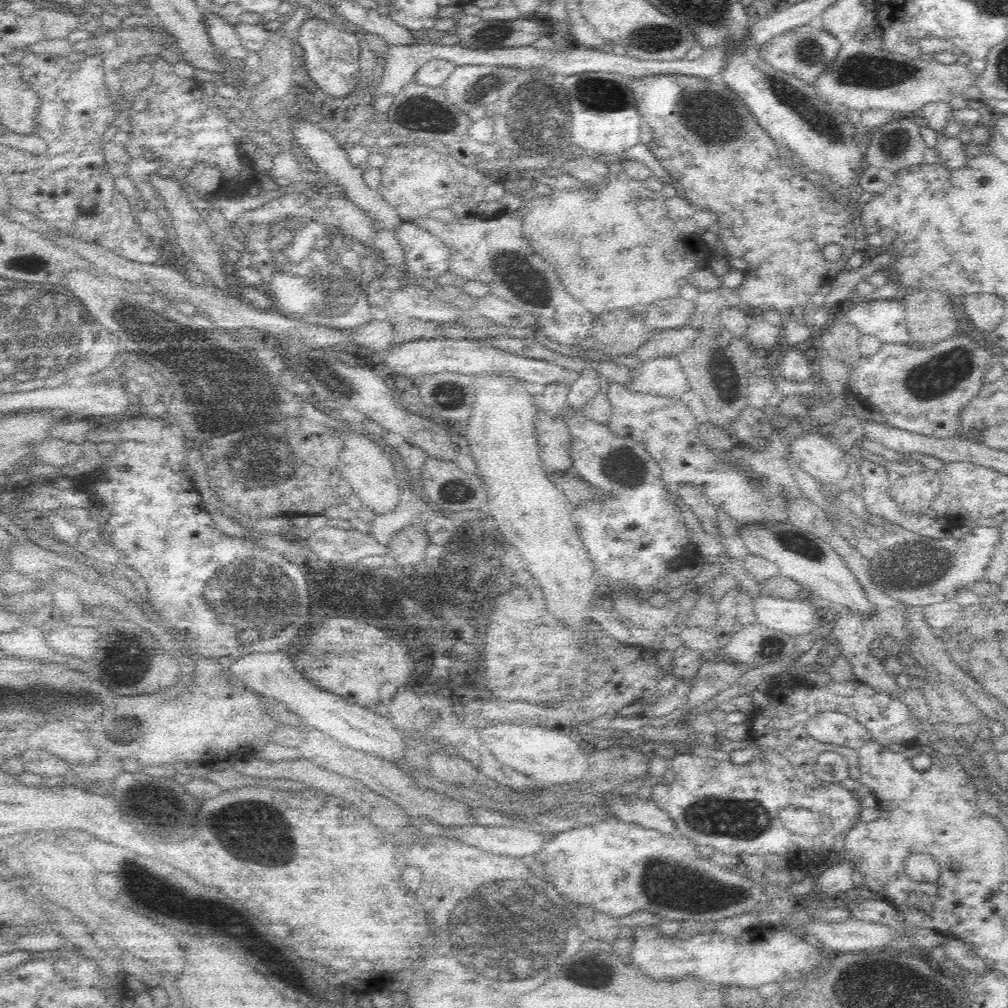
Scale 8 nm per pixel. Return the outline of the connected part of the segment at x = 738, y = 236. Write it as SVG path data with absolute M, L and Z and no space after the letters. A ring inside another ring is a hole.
M652 74L626 79L645 127L654 134L650 143L652 154L698 211L707 210L716 215L719 248L748 263L744 281L734 288L743 305L767 312L779 311L788 318L809 306L812 296L823 286L832 284L856 252L853 244L862 233L858 221L850 217L844 205L807 180L808 173L784 160L780 147L719 75L700 78L687 74ZM826 244L840 244L843 248L837 261L824 258L822 250Z

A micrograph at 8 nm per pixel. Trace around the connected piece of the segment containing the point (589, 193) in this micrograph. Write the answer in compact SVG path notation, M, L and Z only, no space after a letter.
M608 170L599 184L535 195L517 210L524 222L522 236L554 267L565 289L595 317L632 304L646 306L654 300L672 299L680 292L680 282L684 286L687 274L700 262L694 259L698 244L692 256L682 258L687 223L668 216L667 198L660 187L654 173L646 180L634 180L624 172Z

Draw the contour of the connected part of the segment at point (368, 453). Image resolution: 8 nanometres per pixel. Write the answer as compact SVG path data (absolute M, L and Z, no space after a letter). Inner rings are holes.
M348 436L348 438L344 438L344 448L342 448L340 460L338 460L338 470L340 470L340 474L344 476L345 481L354 488L354 492L364 500L364 504L370 506L370 508L362 509L376 512L377 515L385 514L385 512L392 511L399 502L405 502L405 500L398 500L400 496L407 498L406 493L400 492L400 488L398 488L396 470L394 470L392 462L382 462L382 448L376 446L376 444L374 444L370 438L366 438L366 436Z

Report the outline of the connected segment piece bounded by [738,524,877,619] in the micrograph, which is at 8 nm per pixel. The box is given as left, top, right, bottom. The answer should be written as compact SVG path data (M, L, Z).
M789 524L750 526L738 530L747 551L767 558L779 568L779 574L796 581L801 590L811 597L816 609L824 615L835 617L843 610L858 613L863 619L874 619L877 608L868 600L863 586L848 568L844 559L831 547L828 540Z

